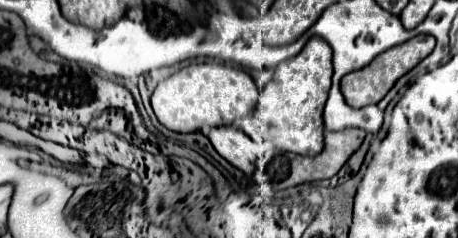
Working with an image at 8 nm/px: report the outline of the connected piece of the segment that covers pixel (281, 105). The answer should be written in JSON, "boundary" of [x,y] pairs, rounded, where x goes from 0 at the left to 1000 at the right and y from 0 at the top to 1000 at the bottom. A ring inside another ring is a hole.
{"boundary":[[[679,155],[648,239],[605,273],[596,332],[570,374],[561,466],[552,475],[574,567],[605,626],[679,660],[705,626],[705,450],[723,315],[723,197],[701,155]]]}

